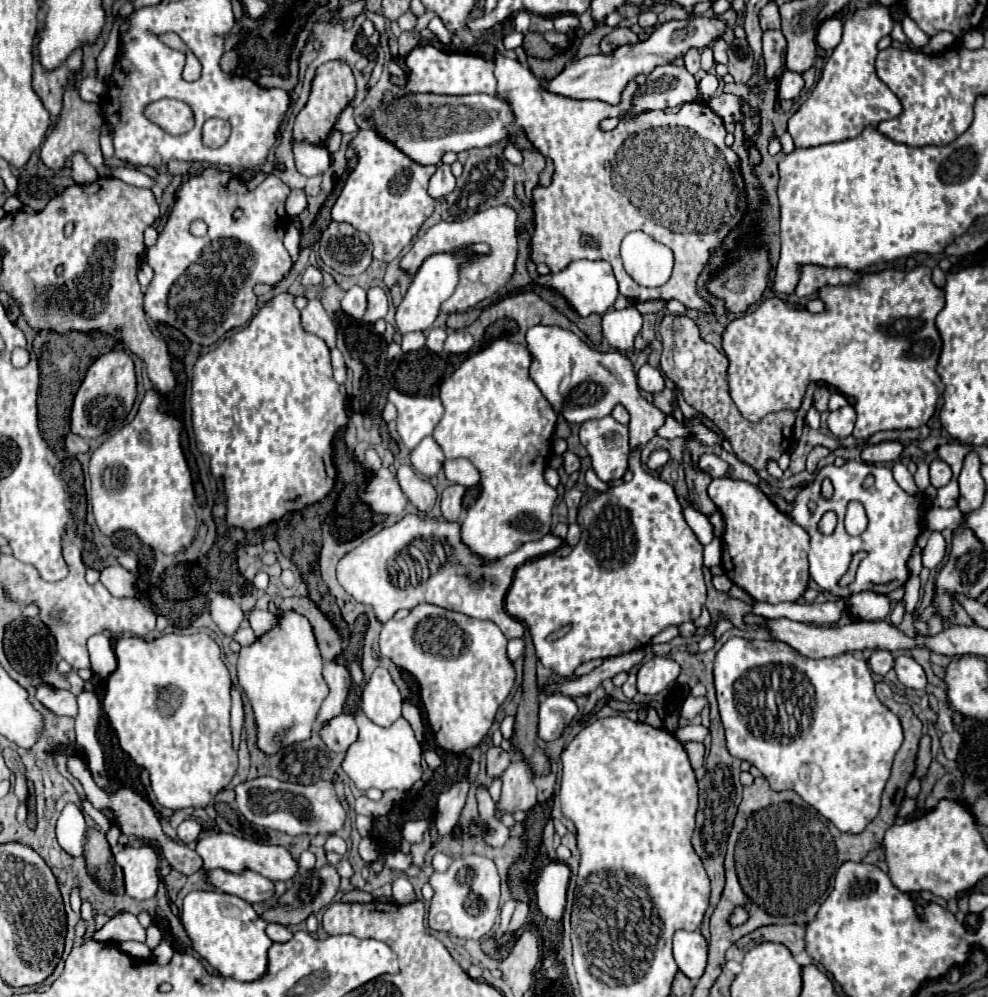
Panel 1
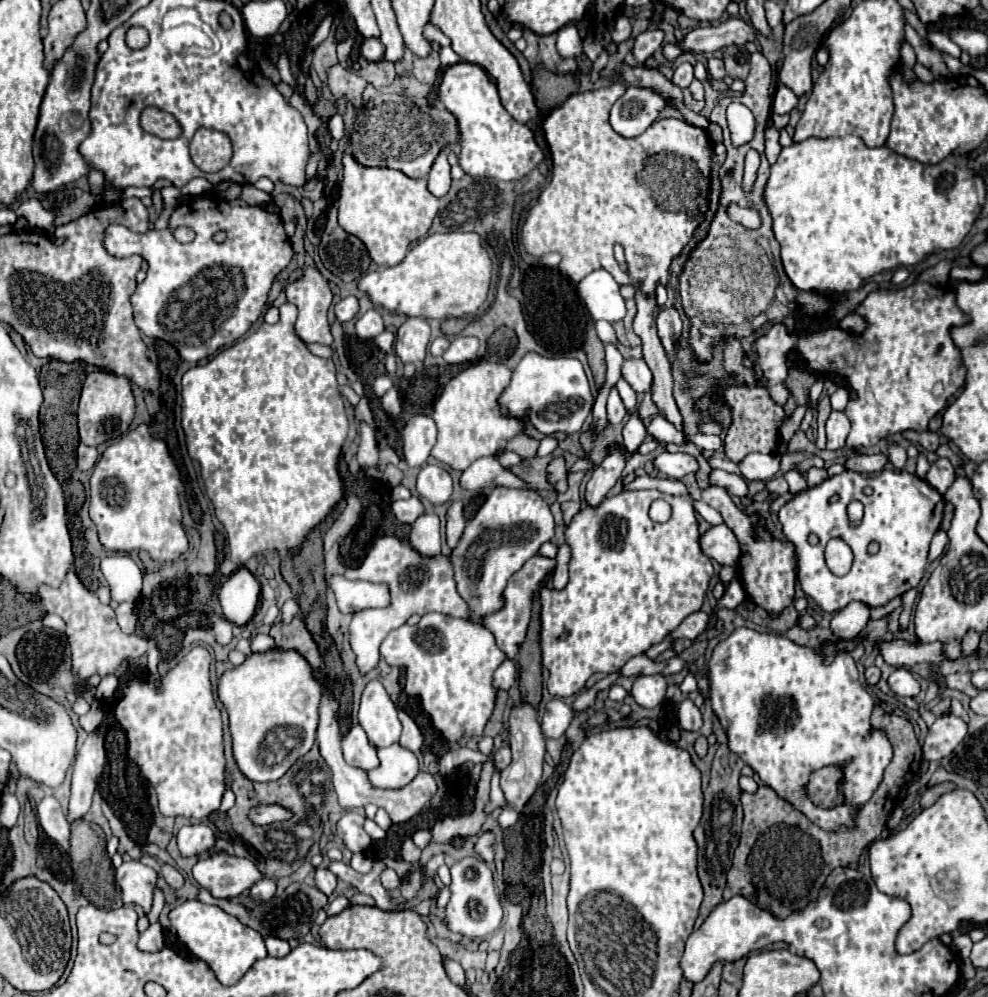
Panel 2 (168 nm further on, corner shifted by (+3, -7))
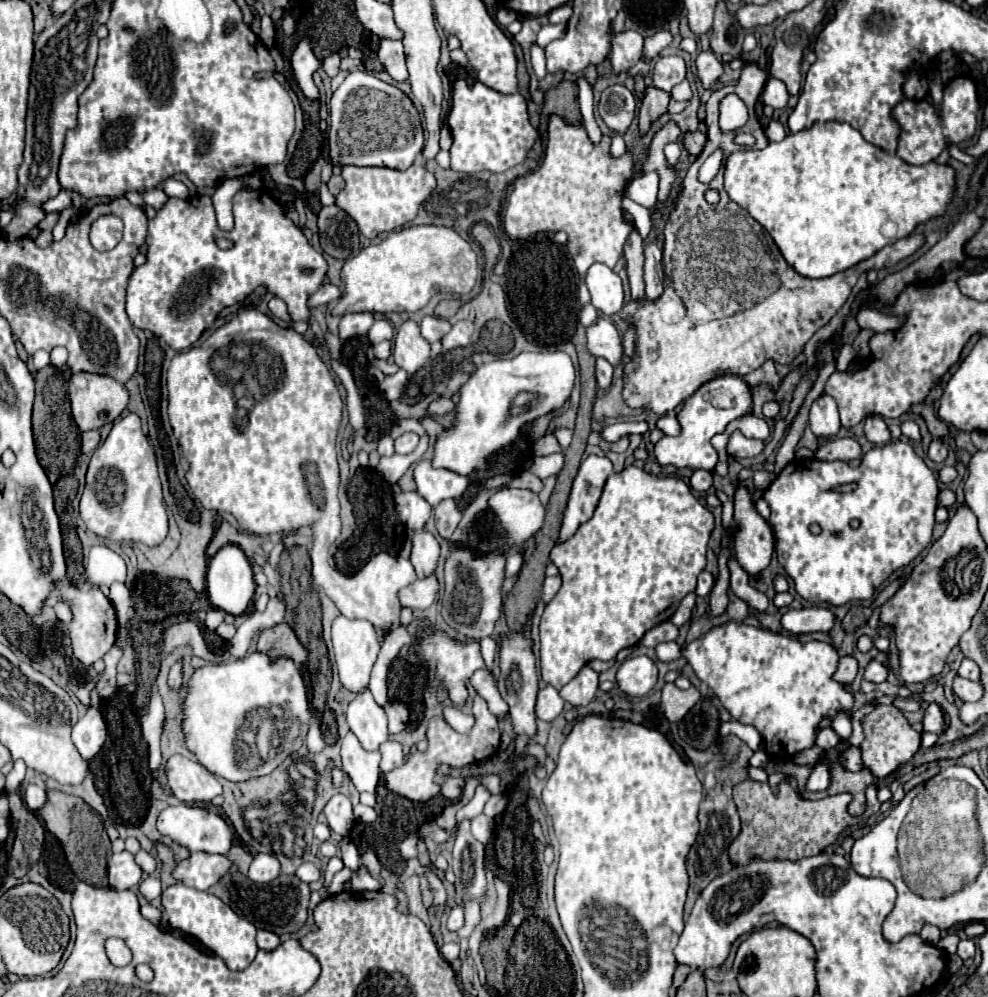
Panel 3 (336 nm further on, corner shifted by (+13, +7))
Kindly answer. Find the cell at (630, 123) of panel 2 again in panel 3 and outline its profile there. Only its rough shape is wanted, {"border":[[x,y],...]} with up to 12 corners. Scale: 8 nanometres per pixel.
{"border":[[608,86],[598,112],[616,134],[612,156],[626,148],[622,136],[636,112],[634,92]]}

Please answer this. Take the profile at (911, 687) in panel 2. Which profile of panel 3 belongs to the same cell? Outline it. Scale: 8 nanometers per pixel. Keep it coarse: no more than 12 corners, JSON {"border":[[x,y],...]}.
{"border":[[870,660],[864,678],[870,682],[884,682],[888,666]]}

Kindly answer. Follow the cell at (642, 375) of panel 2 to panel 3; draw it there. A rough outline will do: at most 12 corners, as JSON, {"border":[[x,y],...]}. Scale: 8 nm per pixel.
{"border":[[610,320],[586,328],[588,350],[622,364],[622,338]]}

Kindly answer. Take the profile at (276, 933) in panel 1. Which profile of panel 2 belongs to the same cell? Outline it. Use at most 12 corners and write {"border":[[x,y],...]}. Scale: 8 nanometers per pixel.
{"border":[[266,938],[268,954],[282,958],[290,952],[282,938]]}

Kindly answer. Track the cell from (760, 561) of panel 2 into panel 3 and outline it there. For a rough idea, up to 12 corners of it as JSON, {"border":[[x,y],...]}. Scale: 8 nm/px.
{"border":[[694,470],[690,486],[706,492],[712,486],[712,472]]}

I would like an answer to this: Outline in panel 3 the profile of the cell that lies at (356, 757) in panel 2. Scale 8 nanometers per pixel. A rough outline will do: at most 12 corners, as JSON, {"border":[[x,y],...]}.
{"border":[[348,732],[342,768],[358,792],[376,792],[380,754]]}

